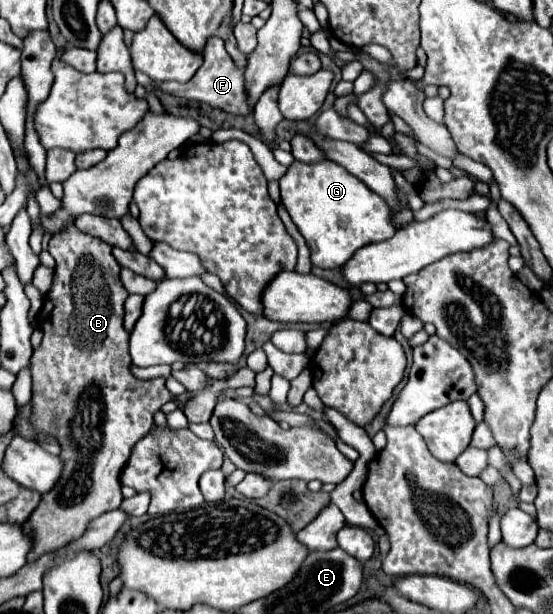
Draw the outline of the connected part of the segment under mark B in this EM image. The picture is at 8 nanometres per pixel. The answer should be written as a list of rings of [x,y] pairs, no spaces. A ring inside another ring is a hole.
[[[69,224],[65,226],[65,230],[51,236],[49,254],[55,258],[55,278],[39,312],[43,342],[39,346],[39,352],[33,352],[31,356],[31,402],[35,410],[35,428],[57,438],[63,448],[61,458],[67,462],[67,468],[63,470],[59,486],[43,494],[43,502],[27,520],[27,530],[35,530],[35,550],[31,550],[29,562],[39,558],[43,550],[55,550],[79,538],[79,534],[87,530],[87,522],[91,518],[97,518],[105,510],[115,510],[121,506],[123,496],[119,474],[129,460],[131,448],[149,434],[153,426],[153,414],[165,402],[177,400],[184,405],[195,395],[185,391],[182,395],[173,396],[165,388],[165,378],[139,380],[129,372],[129,332],[123,328],[123,304],[129,294],[119,280],[121,266],[113,258],[111,246],[107,242],[89,236]]]

